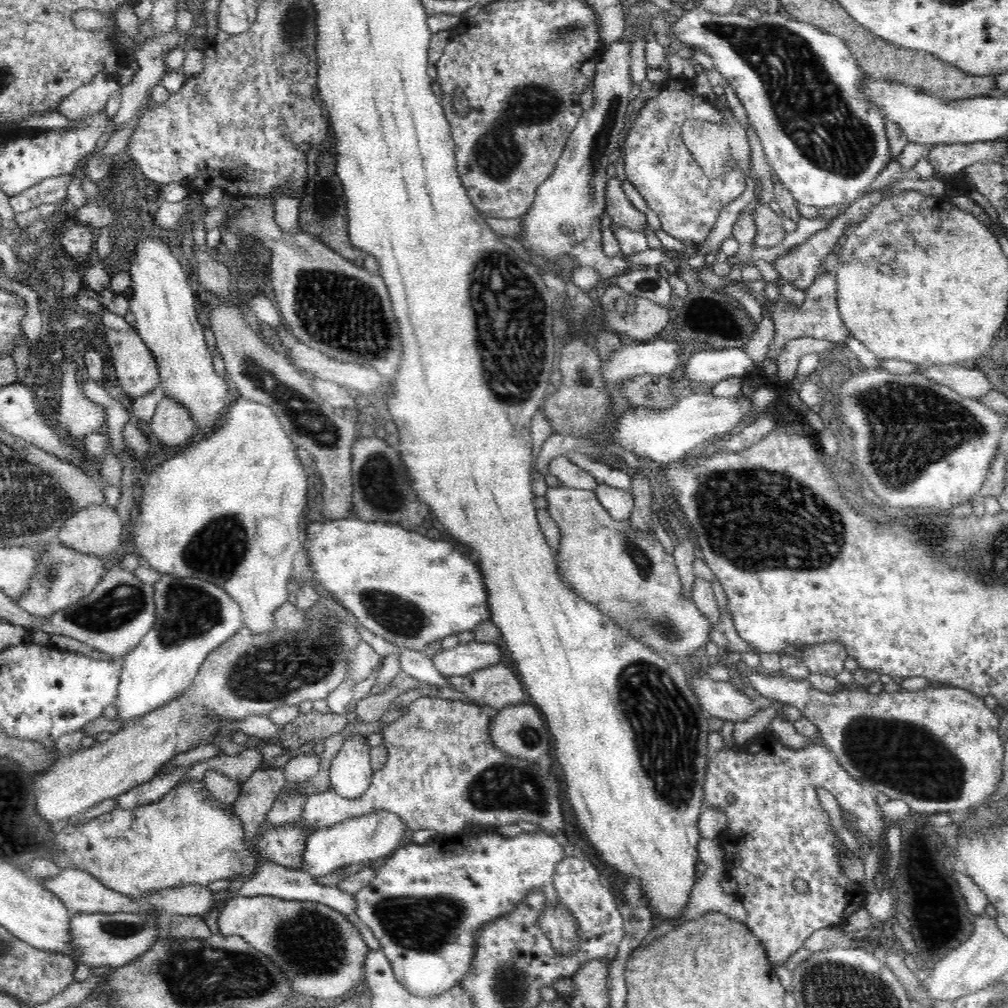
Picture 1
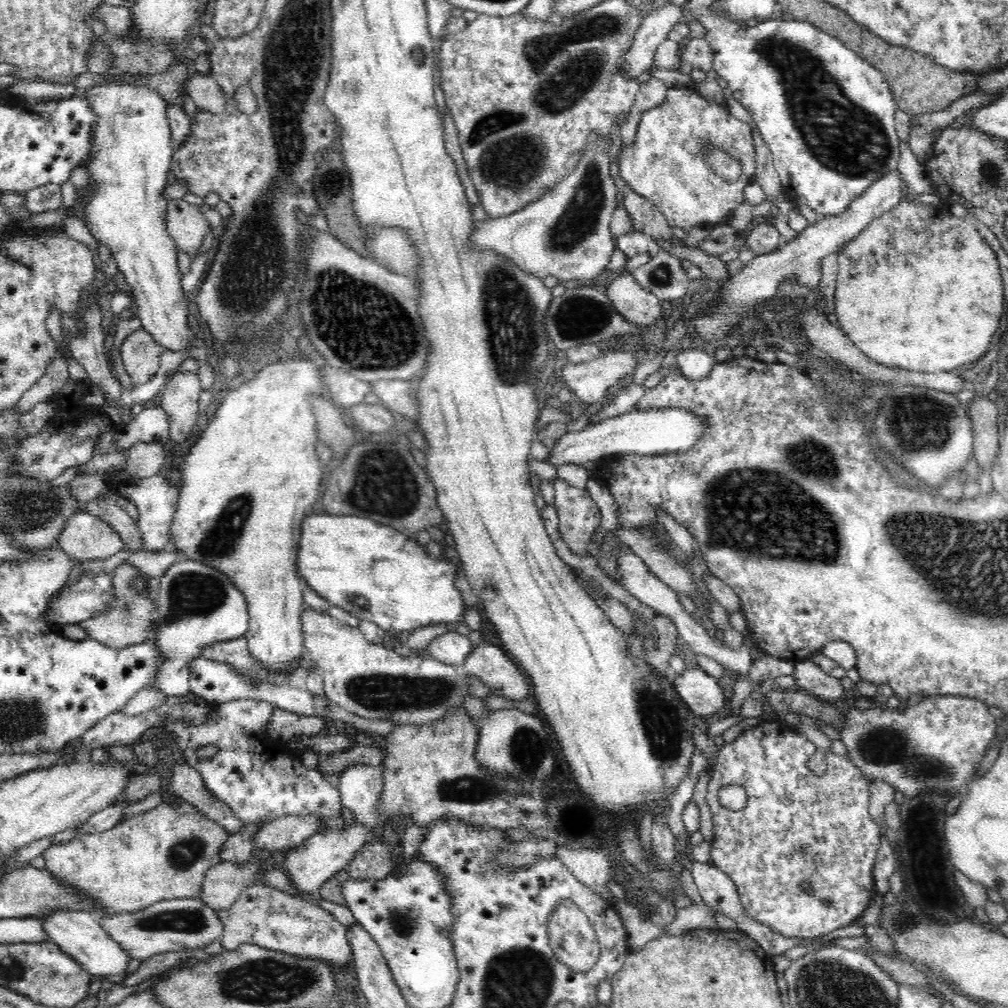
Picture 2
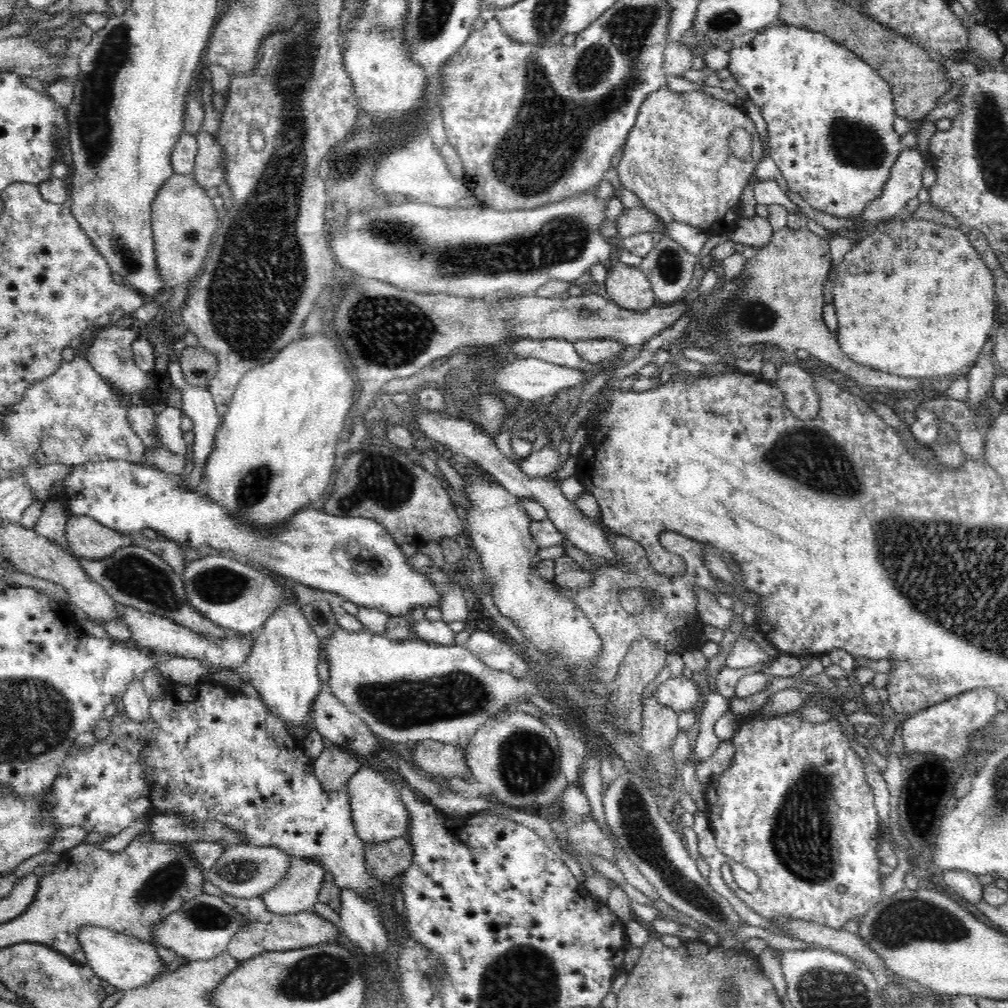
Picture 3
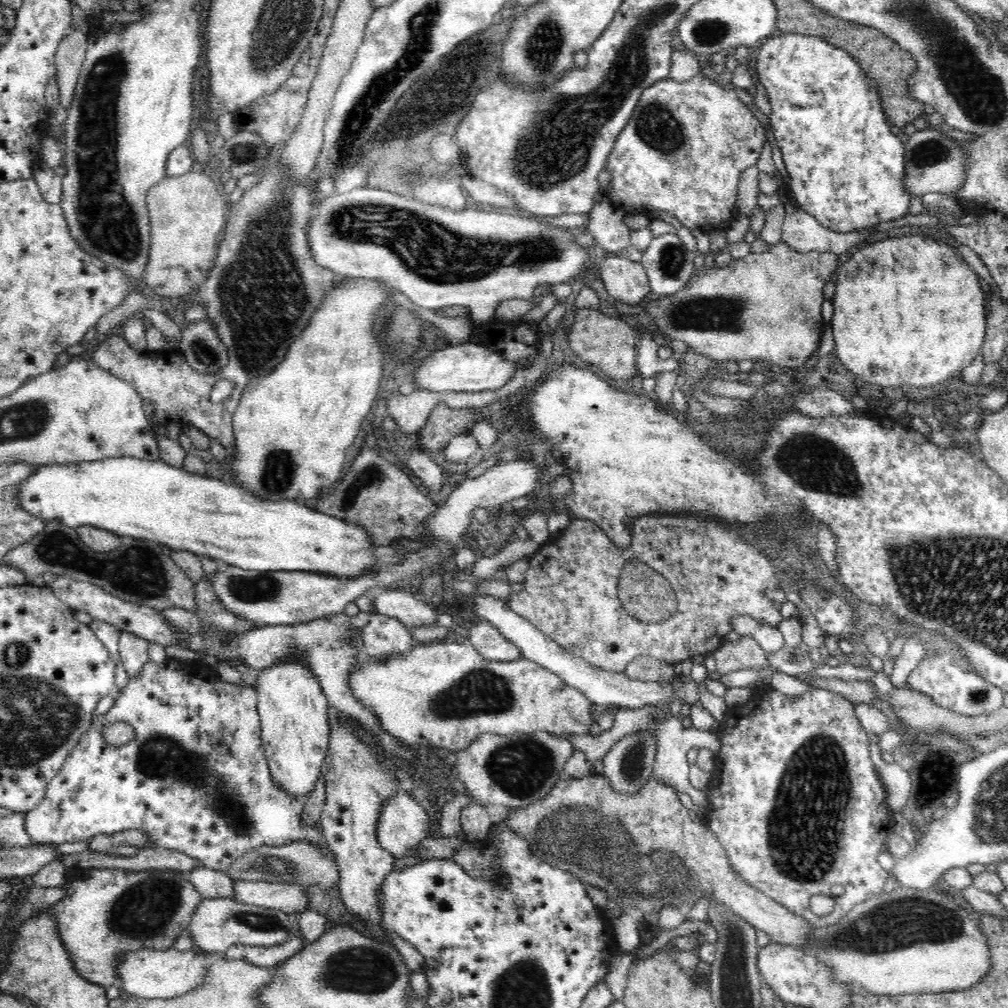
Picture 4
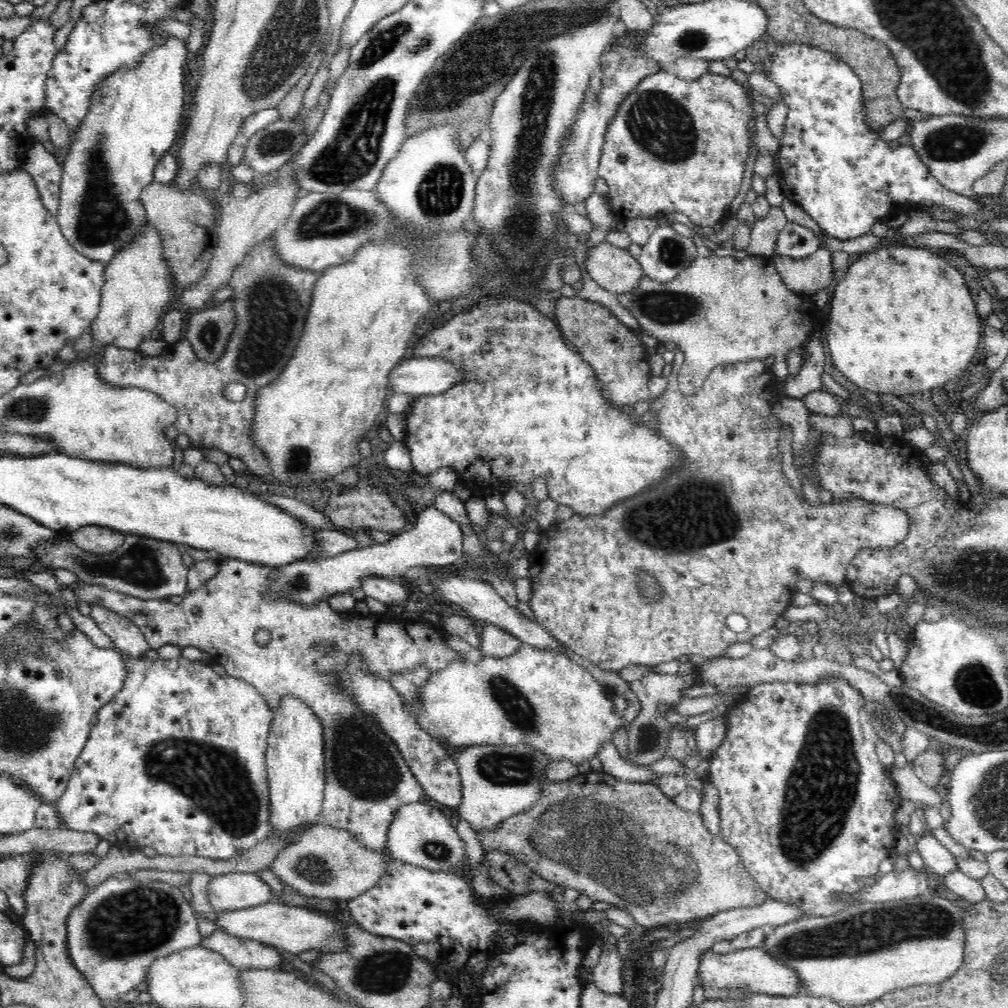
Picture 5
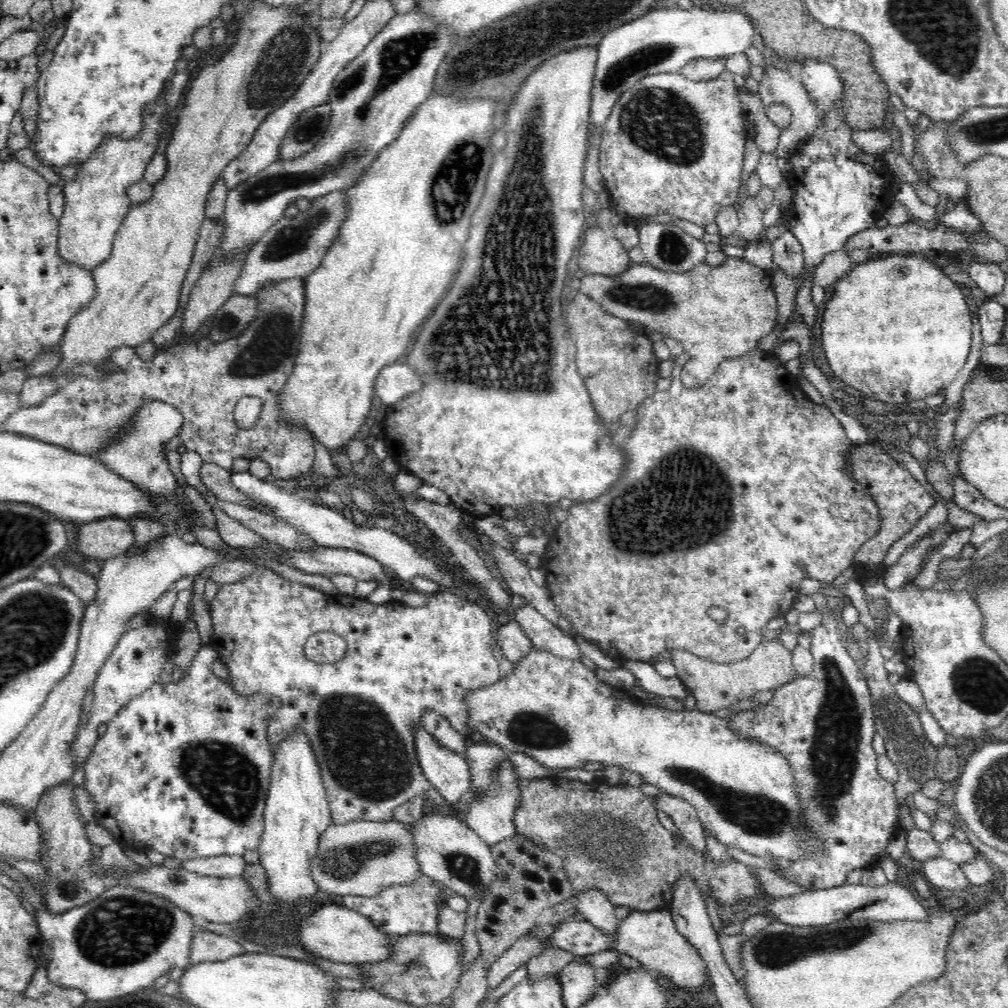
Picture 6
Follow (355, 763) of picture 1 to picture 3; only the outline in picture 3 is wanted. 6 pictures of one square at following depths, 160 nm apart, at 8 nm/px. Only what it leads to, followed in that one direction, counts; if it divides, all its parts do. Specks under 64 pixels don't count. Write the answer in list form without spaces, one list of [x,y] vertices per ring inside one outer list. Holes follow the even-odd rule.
[[[369,765],[361,766],[349,779],[352,820],[365,845],[376,845],[394,838],[402,838],[410,828],[410,815],[398,790],[384,779],[379,769]]]

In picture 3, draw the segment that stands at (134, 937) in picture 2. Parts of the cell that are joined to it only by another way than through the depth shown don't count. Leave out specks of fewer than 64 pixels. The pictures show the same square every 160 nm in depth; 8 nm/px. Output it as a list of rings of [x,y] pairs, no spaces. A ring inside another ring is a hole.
[[[201,894],[188,902],[184,902],[176,912],[166,916],[152,930],[152,945],[168,947],[178,956],[184,956],[190,961],[212,961],[214,956],[227,950],[230,940],[240,930],[245,930],[248,918],[238,909],[231,907],[220,895]]]

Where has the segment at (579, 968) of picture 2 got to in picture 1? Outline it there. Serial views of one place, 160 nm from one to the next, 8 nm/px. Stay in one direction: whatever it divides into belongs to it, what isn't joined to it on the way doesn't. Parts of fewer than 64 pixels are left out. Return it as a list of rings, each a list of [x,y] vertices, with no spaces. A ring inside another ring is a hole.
[[[468,828],[450,836],[437,832],[428,844],[413,843],[398,848],[377,872],[374,883],[355,892],[355,912],[380,941],[381,950],[391,962],[395,977],[404,989],[426,999],[438,997],[461,982],[469,971],[476,946],[475,932],[496,917],[507,915],[527,892],[536,889],[542,889],[545,894],[545,907],[538,917],[538,924],[555,952],[564,956],[583,952],[578,938],[578,921],[568,907],[560,903],[552,882],[553,874],[564,858],[560,841],[542,832],[522,832],[511,838],[498,833],[487,835]]]

